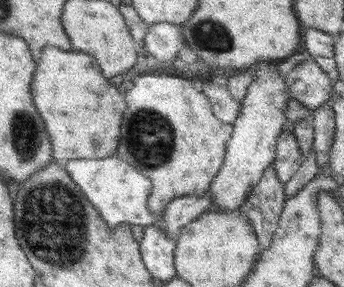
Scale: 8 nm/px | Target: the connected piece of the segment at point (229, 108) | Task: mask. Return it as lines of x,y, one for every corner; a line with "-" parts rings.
202,81
200,87
204,91
206,98
210,100
210,106
214,116
226,124
234,124
239,118
239,112
242,110
242,104
235,99
226,86
220,86
218,83

